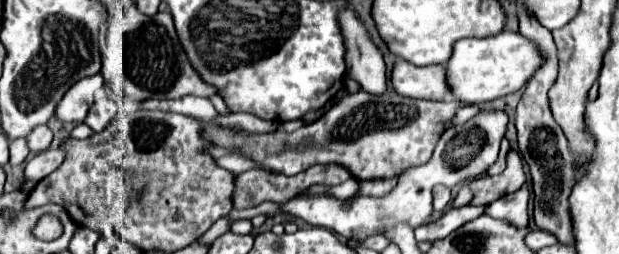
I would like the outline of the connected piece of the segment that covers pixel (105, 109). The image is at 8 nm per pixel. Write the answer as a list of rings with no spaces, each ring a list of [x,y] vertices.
[[[98,97],[94,101],[94,105],[90,107],[90,113],[84,119],[84,123],[94,133],[100,133],[108,127],[108,123],[110,123],[110,119],[114,119],[114,115],[116,115],[116,103],[112,103],[108,97]]]

